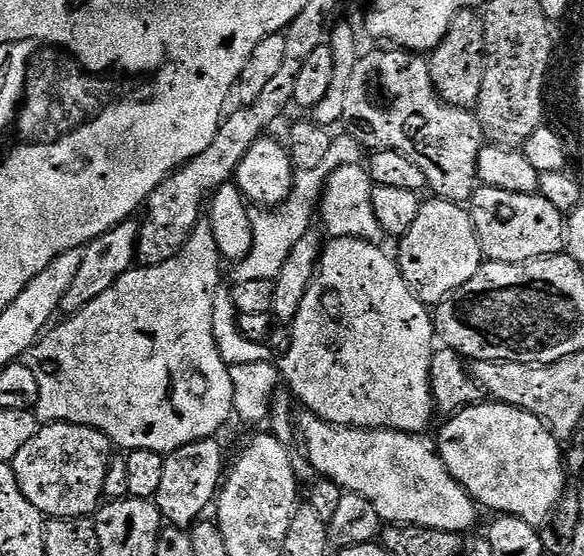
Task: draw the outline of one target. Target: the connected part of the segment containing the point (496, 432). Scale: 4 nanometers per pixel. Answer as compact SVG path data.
M479 404L476 406L467 407L465 410L459 411L449 419L450 422L443 428L442 434L446 439L442 442L442 450L440 449L440 457L442 463L448 468L448 472L460 483L460 485L469 492L471 498L479 507L485 508L487 506L490 510L498 510L499 515L509 516L511 518L519 518L524 520L528 525L535 528L542 528L549 523L550 519L554 517L554 511L558 509L560 503L563 501L564 495L562 493L566 490L566 470L562 467L562 450L559 439L551 434L550 430L543 424L543 422L536 416L532 416L528 412L524 412L515 406L503 406L501 404Z

